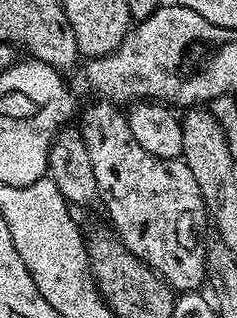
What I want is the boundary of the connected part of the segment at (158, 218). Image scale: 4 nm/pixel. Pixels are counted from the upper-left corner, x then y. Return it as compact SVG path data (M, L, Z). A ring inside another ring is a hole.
M99 101L96 107L89 108L83 115L81 130L89 149L89 161L93 161L93 177L97 177L102 198L107 198L107 211L115 226L112 227L114 234L176 292L191 293L199 286L202 288L207 278L205 251L187 235L194 233L195 222L199 219L199 211L201 215L204 210L204 205L197 181L193 173L189 173L189 165L182 158L158 159L153 157L153 153L141 149L133 137L133 129L129 129L126 114L110 101Z

